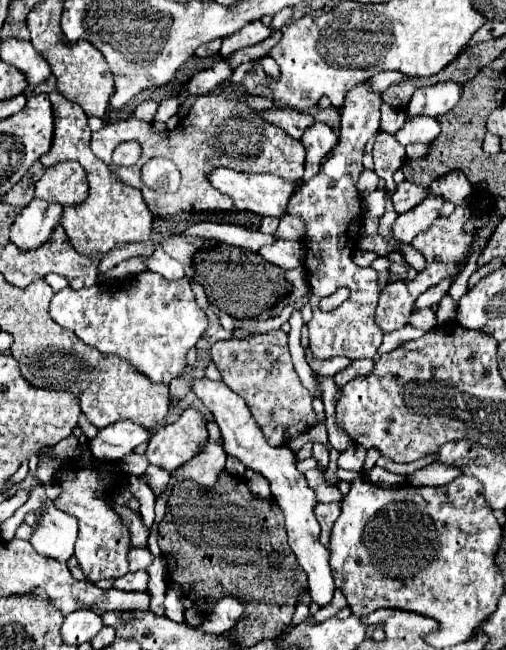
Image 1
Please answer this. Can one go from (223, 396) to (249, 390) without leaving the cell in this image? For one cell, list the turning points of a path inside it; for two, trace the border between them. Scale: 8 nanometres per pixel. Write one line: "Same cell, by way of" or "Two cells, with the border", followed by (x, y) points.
Two cells, with the border (221, 381), (228, 388), (231, 388), (232, 392), (235, 392), (240, 398), (244, 399), (256, 424), (260, 427), (268, 442)

